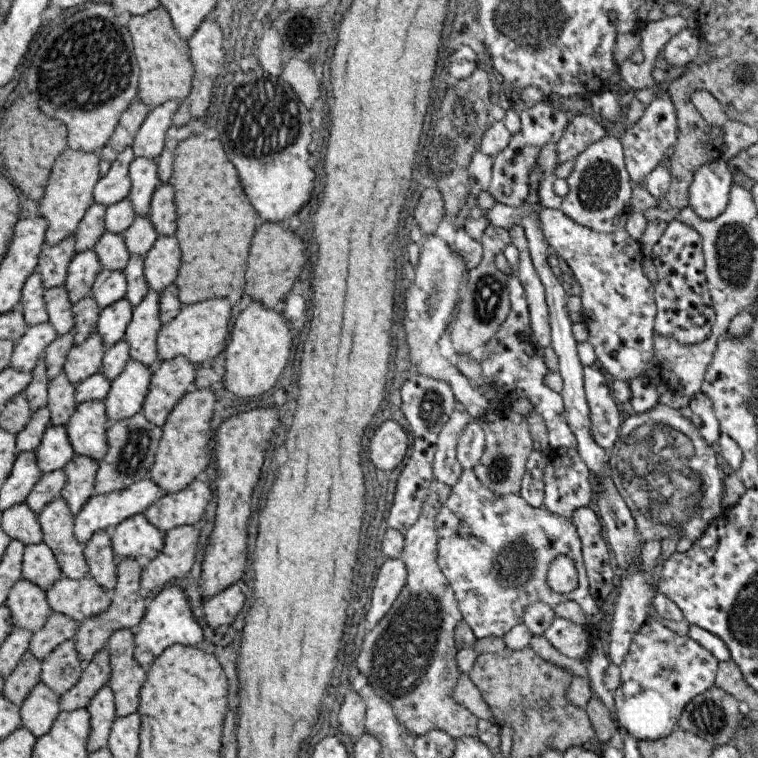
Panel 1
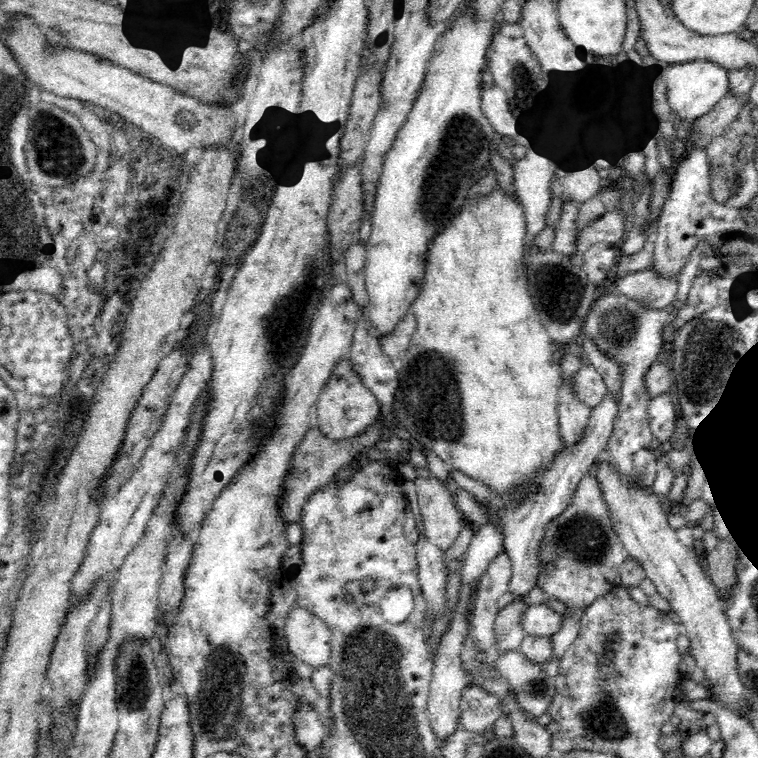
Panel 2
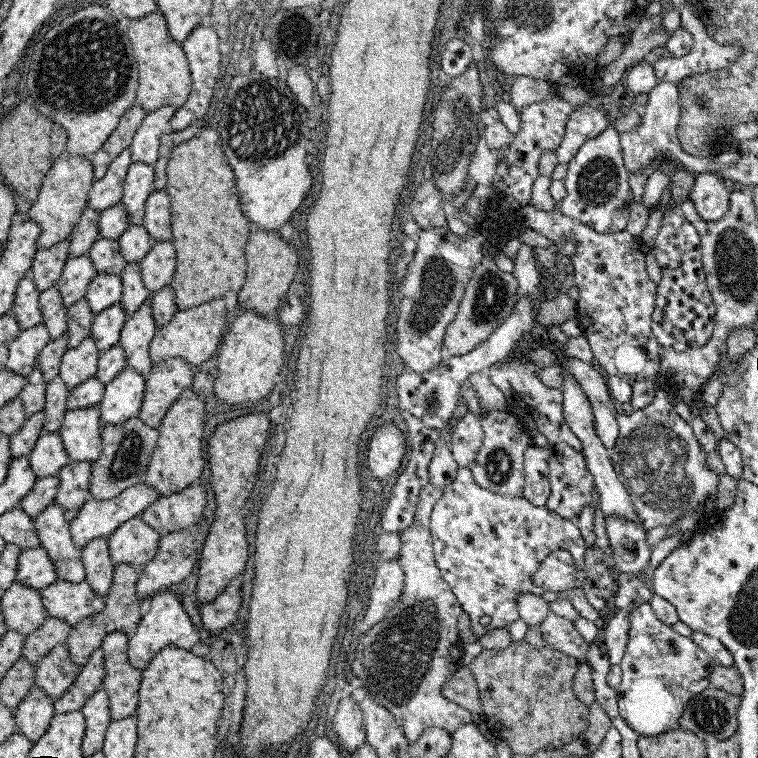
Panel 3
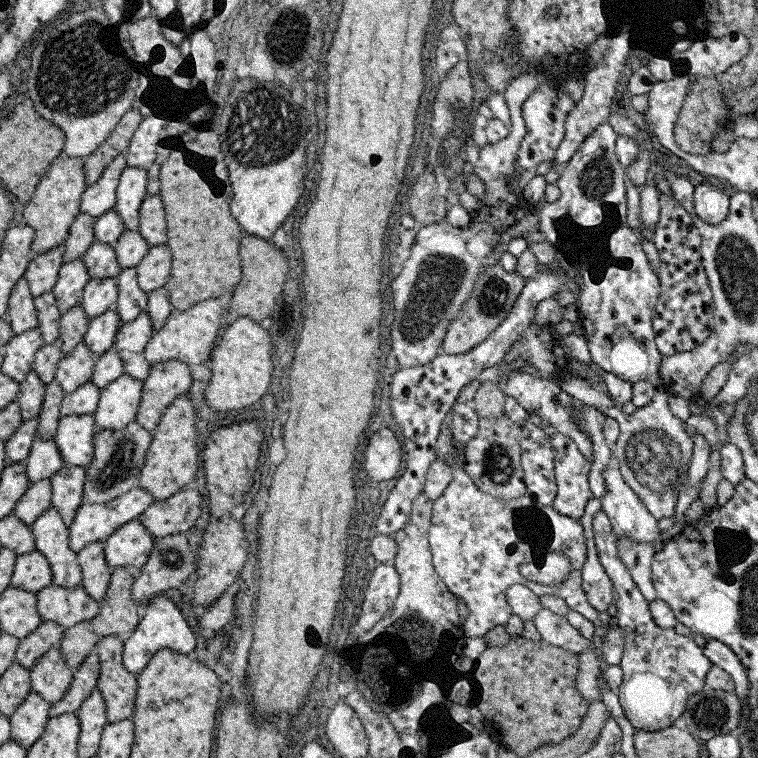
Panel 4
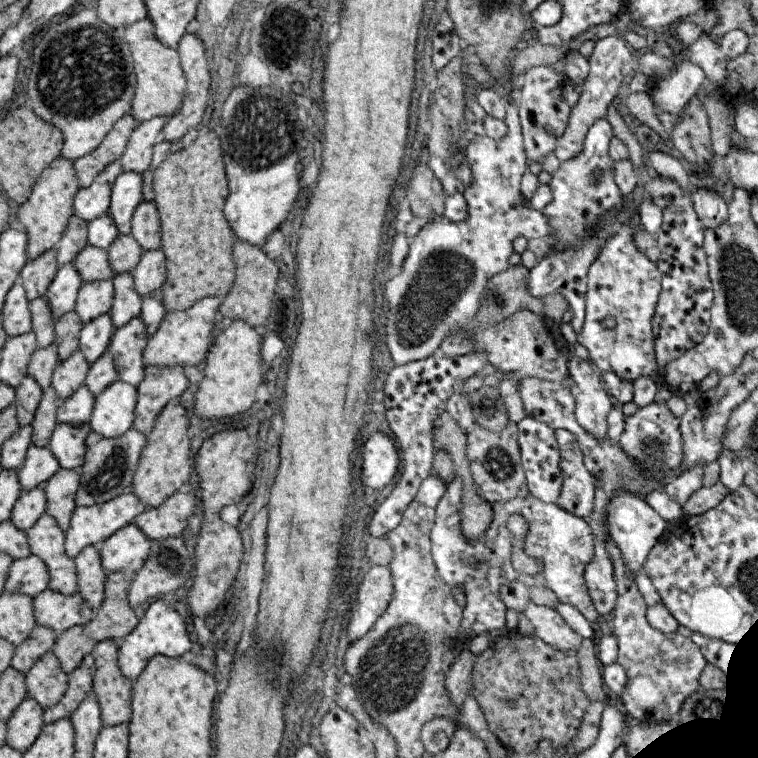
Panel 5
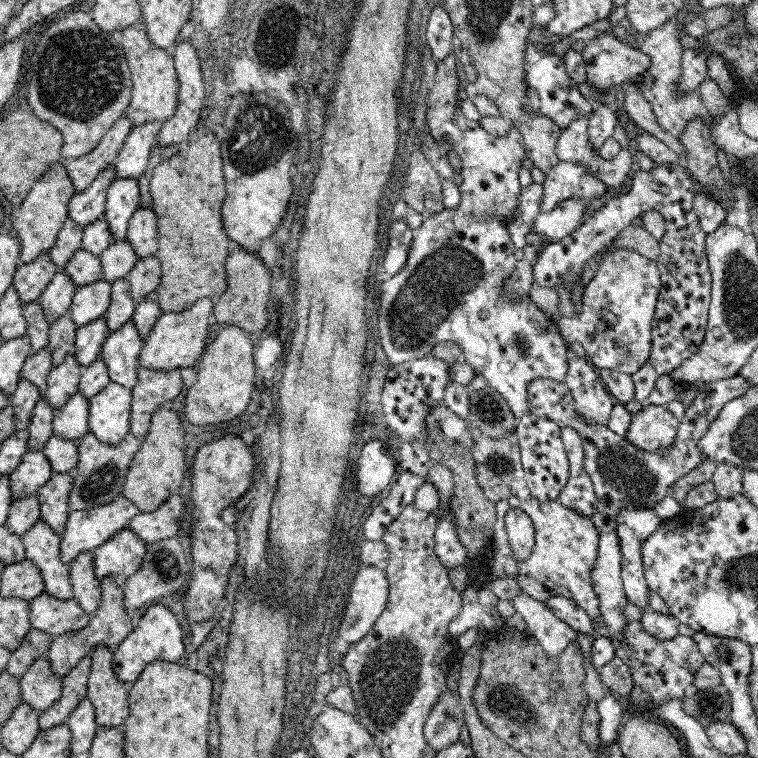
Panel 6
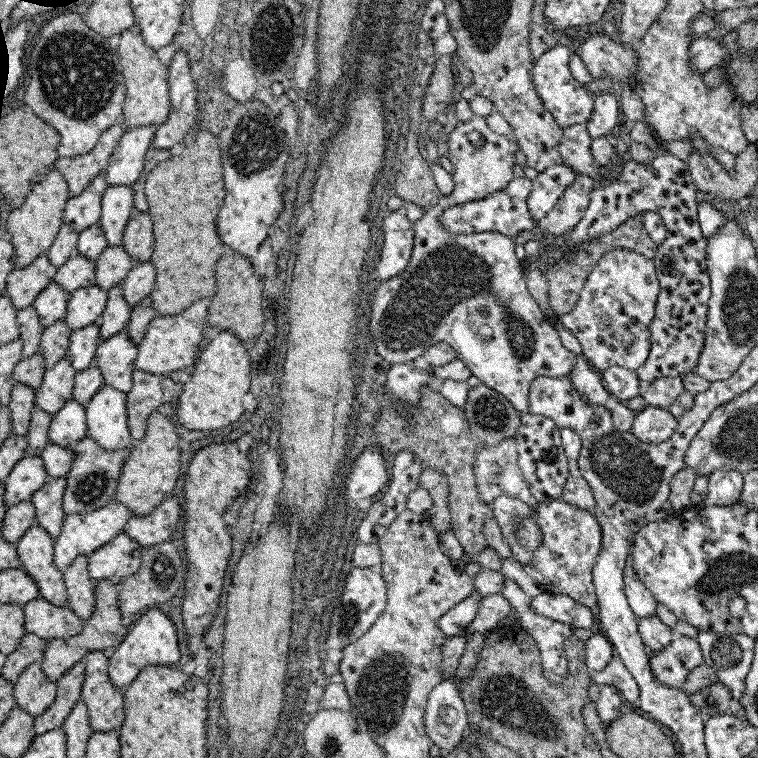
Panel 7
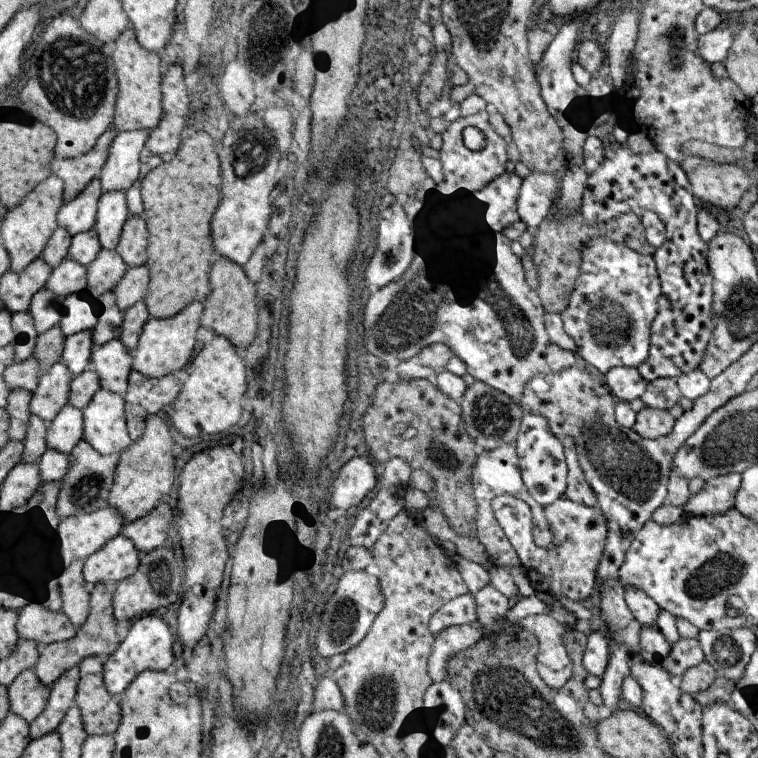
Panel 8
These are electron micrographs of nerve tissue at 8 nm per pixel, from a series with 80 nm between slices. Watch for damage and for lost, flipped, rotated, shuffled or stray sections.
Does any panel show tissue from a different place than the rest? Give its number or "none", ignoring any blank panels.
2

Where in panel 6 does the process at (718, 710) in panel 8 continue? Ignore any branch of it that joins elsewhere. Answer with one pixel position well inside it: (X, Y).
(728, 742)

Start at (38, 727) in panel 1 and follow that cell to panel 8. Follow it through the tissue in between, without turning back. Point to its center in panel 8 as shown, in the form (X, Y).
(8, 742)

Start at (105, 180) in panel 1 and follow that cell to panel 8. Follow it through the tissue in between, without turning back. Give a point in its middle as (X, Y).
(76, 216)

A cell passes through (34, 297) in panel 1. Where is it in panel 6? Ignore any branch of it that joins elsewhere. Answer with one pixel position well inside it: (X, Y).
(8, 319)

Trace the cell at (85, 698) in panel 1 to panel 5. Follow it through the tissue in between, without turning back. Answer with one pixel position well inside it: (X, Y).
(79, 683)

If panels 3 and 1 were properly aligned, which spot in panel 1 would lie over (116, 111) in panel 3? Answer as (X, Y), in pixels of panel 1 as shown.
(116, 111)

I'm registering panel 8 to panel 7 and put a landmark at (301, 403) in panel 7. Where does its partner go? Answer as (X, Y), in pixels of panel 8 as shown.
(301, 403)

